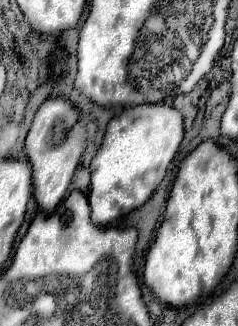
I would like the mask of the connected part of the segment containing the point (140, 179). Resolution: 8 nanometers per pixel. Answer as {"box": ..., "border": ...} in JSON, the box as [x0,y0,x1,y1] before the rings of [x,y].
{"box":[91,102,183,226],"border":[[[163,102],[131,106],[109,120],[103,144],[91,162],[91,222],[97,226],[107,226],[109,222],[143,206],[161,184],[181,140],[183,116],[177,108]]]}

